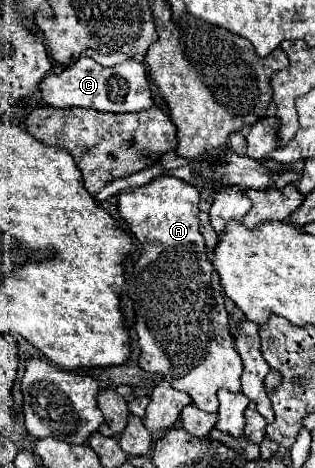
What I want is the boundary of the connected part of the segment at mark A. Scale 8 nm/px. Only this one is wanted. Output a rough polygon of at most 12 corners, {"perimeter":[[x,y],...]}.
{"perimeter":[[199,191],[121,193],[139,367],[207,413],[241,389]]}

